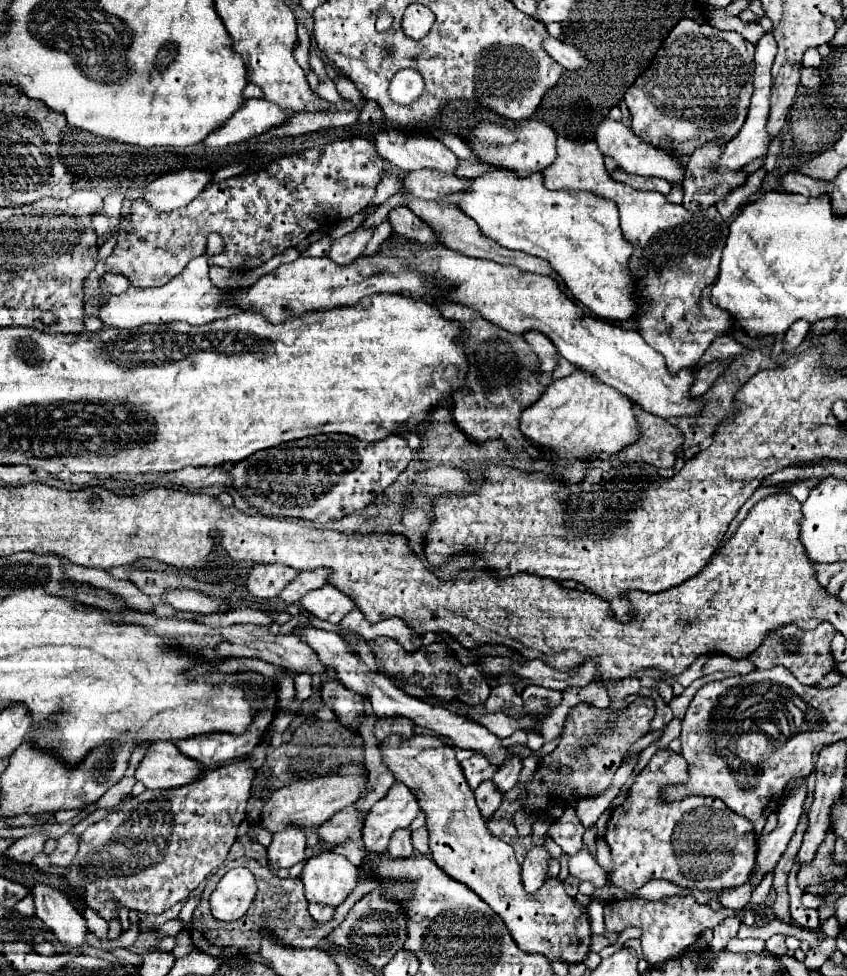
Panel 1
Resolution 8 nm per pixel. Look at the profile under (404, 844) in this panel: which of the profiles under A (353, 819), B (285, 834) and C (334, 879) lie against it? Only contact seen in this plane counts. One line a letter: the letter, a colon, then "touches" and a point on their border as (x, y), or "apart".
A: apart
B: apart
C: apart

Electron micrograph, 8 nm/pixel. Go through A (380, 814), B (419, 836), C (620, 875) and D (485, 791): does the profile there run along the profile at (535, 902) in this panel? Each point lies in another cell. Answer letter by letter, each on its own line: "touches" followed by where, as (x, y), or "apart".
A: touches (413, 791)
B: touches (428, 839)
C: apart
D: touches (478, 807)

